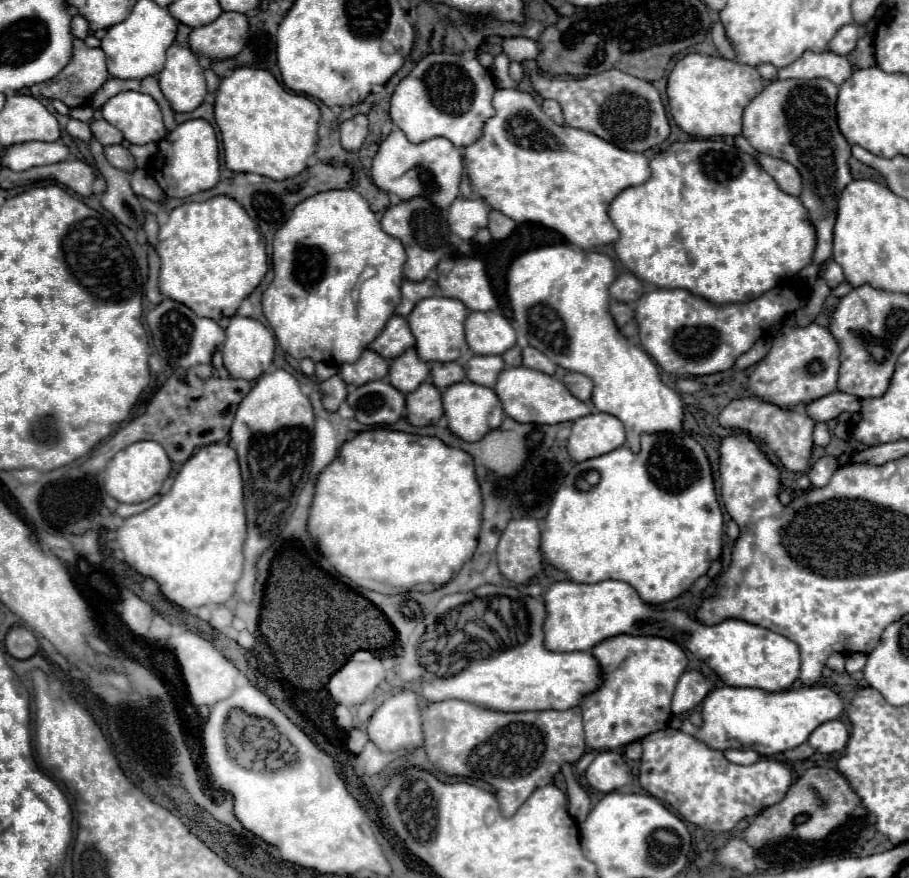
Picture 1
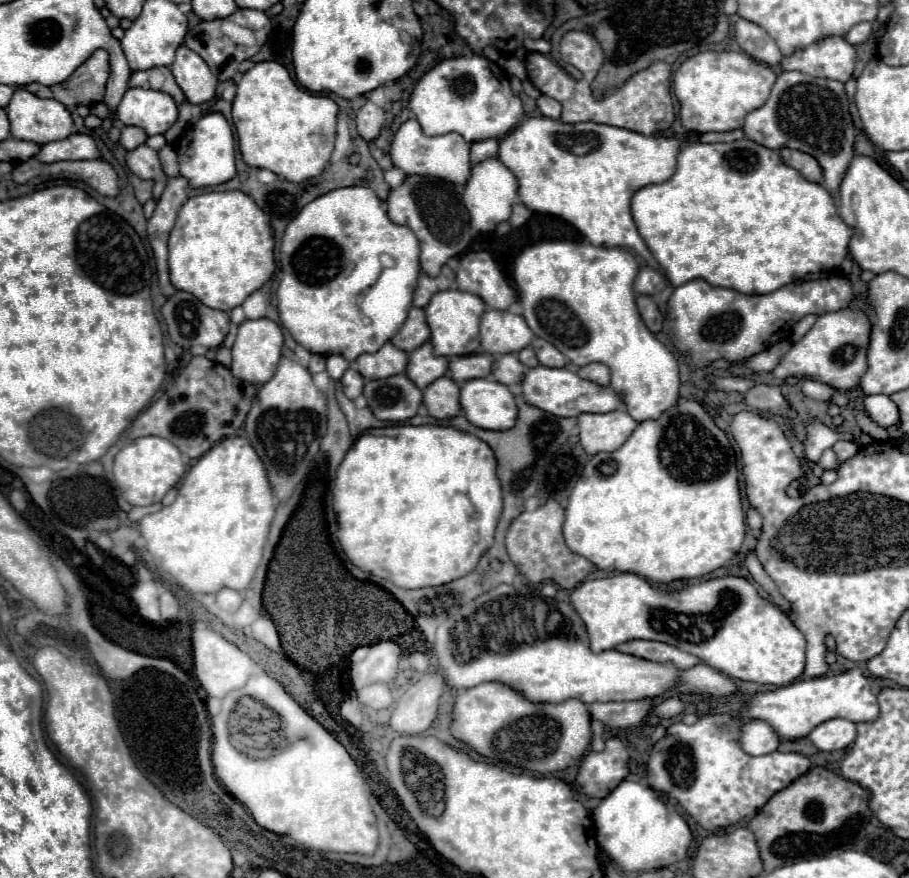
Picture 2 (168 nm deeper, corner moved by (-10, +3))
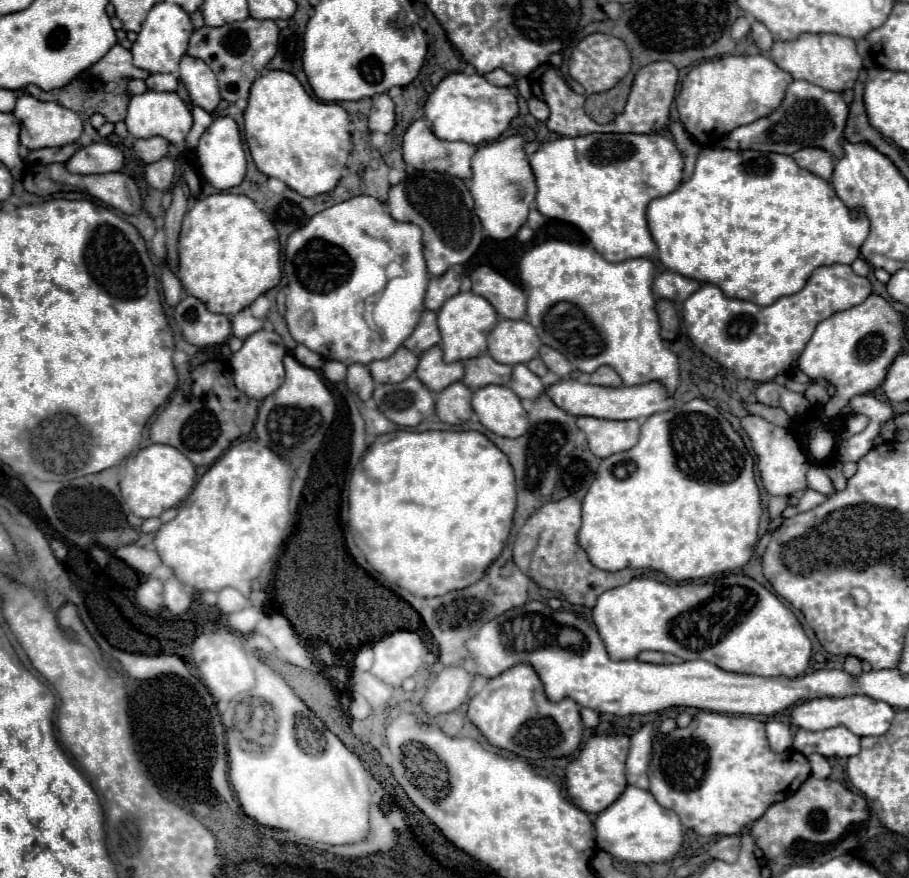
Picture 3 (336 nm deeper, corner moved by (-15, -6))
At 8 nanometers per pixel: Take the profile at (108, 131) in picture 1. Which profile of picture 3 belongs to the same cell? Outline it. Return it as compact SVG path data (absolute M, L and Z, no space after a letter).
M148 138L148 140L136 140L134 142L134 152L146 162L158 162L160 158L164 158L168 154L168 146L170 142L166 138Z

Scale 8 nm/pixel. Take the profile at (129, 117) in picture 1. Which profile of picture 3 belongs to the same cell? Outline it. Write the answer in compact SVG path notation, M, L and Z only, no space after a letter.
M148 90L140 96L132 96L128 104L128 116L126 116L126 126L128 132L134 138L152 138L152 136L162 136L170 140L174 146L184 146L184 138L192 128L192 112L190 108L180 100L176 92L164 94L164 92L154 92Z

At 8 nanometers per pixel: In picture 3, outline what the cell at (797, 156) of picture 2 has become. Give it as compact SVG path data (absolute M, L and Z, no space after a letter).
M804 148L804 150L798 150L796 154L792 154L792 158L798 162L798 166L818 174L824 180L830 180L832 170L834 170L834 158L830 152L826 152L822 148Z

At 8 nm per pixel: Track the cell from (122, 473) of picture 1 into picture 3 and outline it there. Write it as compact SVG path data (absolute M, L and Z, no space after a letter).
M150 444L124 460L120 488L124 502L138 518L154 518L164 510L178 506L190 494L194 480L196 468L184 454L180 454L180 450L166 444Z

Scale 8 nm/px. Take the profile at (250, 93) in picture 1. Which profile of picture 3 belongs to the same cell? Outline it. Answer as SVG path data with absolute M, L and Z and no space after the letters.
M268 70L252 84L248 108L244 110L244 138L248 142L256 168L266 176L282 180L292 190L308 198L334 190L338 180L342 178L352 146L348 126L348 112L340 104L324 104L312 98L294 74L282 70Z

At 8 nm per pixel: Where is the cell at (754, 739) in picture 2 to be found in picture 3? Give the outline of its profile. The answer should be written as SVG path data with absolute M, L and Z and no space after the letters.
M770 720L766 724L766 734L768 734L768 742L774 752L784 752L790 748L790 726Z

